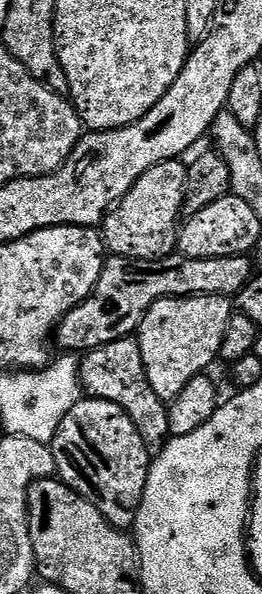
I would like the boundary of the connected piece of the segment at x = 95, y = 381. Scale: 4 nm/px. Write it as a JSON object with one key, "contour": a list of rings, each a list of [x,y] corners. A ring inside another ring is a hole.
{"contour":[[[136,337],[120,338],[88,351],[81,358],[81,384],[88,397],[119,404],[123,412],[127,412],[127,416],[141,433],[150,455],[156,456],[163,452],[171,437],[168,428],[169,406],[159,396],[155,396],[155,388],[151,388],[147,380],[147,372],[143,368],[143,352]]]}

